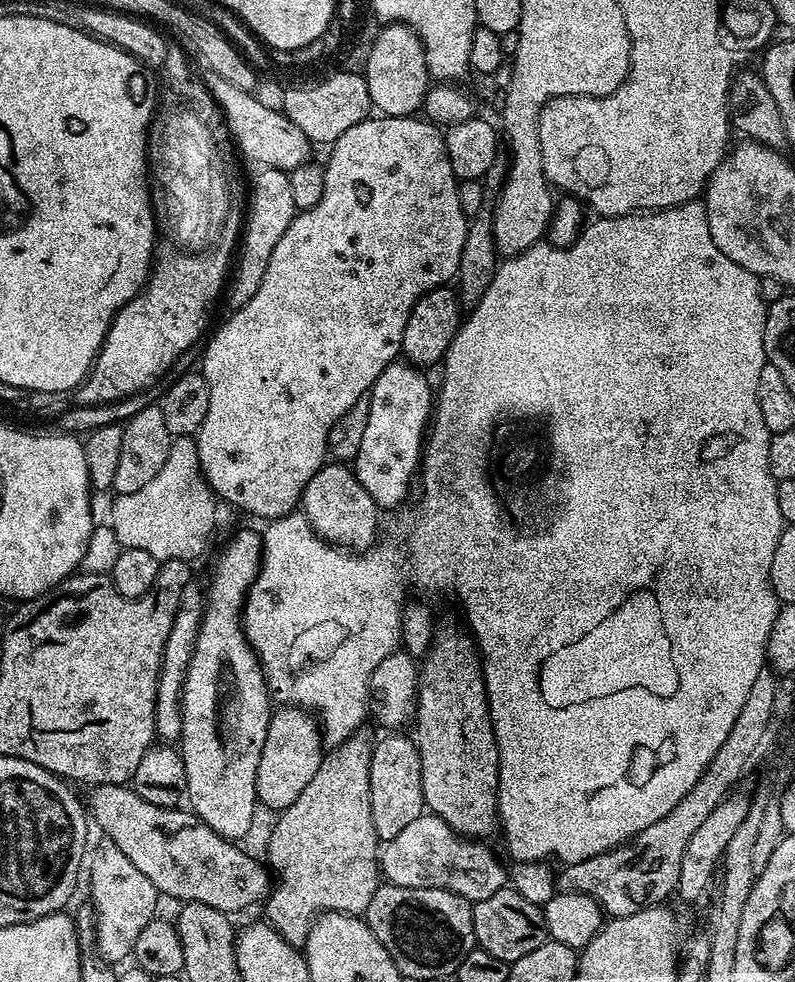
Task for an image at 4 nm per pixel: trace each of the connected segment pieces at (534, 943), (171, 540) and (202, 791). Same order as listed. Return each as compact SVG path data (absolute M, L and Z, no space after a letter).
M512 886L498 890L498 894L490 894L490 898L475 901L472 917L479 948L486 950L486 954L494 954L494 958L502 958L508 965L530 954L530 950L538 950L538 946L549 939L543 907L535 900L522 898Z
M178 436L173 439L166 463L154 476L153 481L146 482L141 490L133 494L115 495L108 518L109 527L118 537L120 546L125 549L145 550L161 562L165 560L195 561L206 548L208 534L216 526L215 493L208 486L199 482L200 464L197 462L197 446L192 436Z
M240 532L220 553L216 556L216 561L212 564L212 581L206 584L206 599L204 601L204 617L198 630L198 638L194 646L194 654L190 658L190 666L186 670L184 679L184 689L180 699L180 709L182 710L182 730L178 741L178 751L184 760L184 769L186 770L186 800L189 800L191 811L196 813L196 817L210 830L214 830L220 836L233 842L243 841L243 836L252 828L252 819L256 816L258 801L256 799L256 771L258 770L258 758L262 758L262 746L266 742L266 730L268 723L274 711L274 700L268 691L268 684L264 680L264 671L260 669L260 659L256 652L244 636L244 626L242 623L242 613L244 611L244 602L248 598L250 586L255 582L257 574L260 572L260 562L264 555L264 541L261 533L257 532Z

